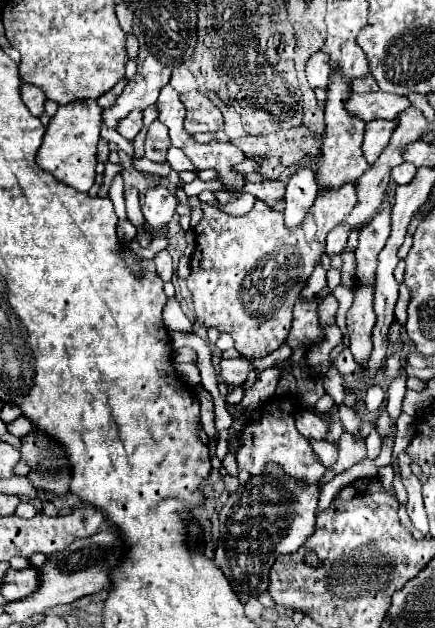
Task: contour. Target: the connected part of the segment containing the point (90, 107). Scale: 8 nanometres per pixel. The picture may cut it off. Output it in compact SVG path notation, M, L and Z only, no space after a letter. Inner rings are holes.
M93 99L61 105L47 125L43 143L37 153L37 165L43 171L51 173L57 181L87 193L95 183L95 165L97 165L95 155L97 155L99 127L101 127L101 109Z

